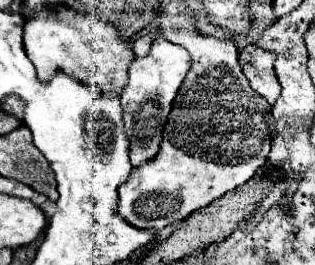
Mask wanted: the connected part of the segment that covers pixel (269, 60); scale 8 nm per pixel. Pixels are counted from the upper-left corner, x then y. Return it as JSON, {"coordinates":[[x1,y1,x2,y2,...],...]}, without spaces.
{"coordinates":[[246,46,240,50,238,60,242,64,242,72,248,78,250,86,264,96,270,104,276,102,276,98,280,96,280,84,274,72,274,60,276,54,270,50,264,50,260,46]]}

